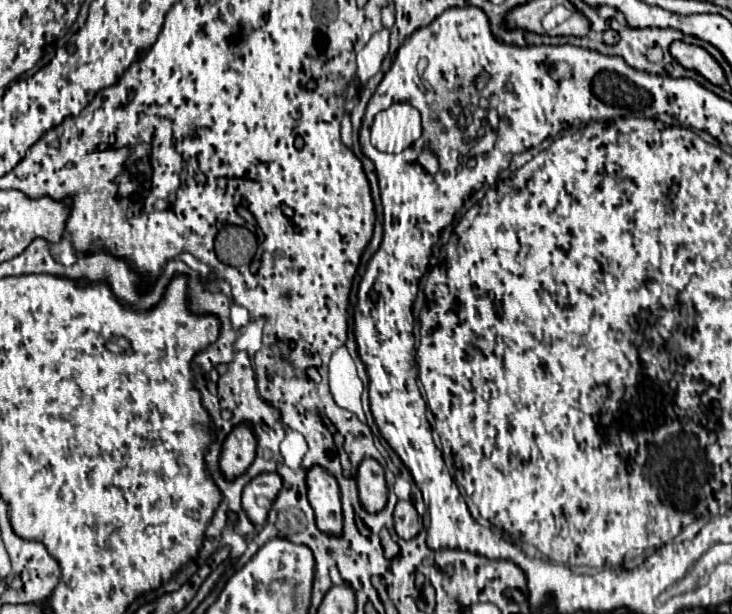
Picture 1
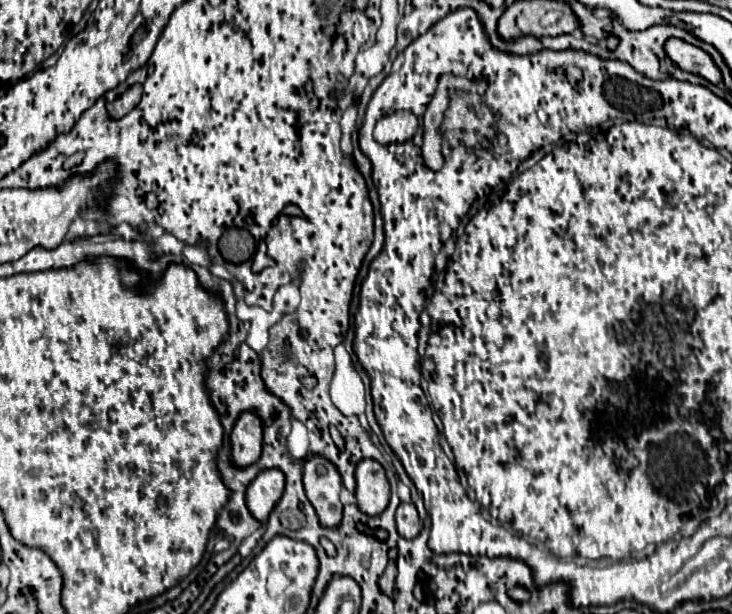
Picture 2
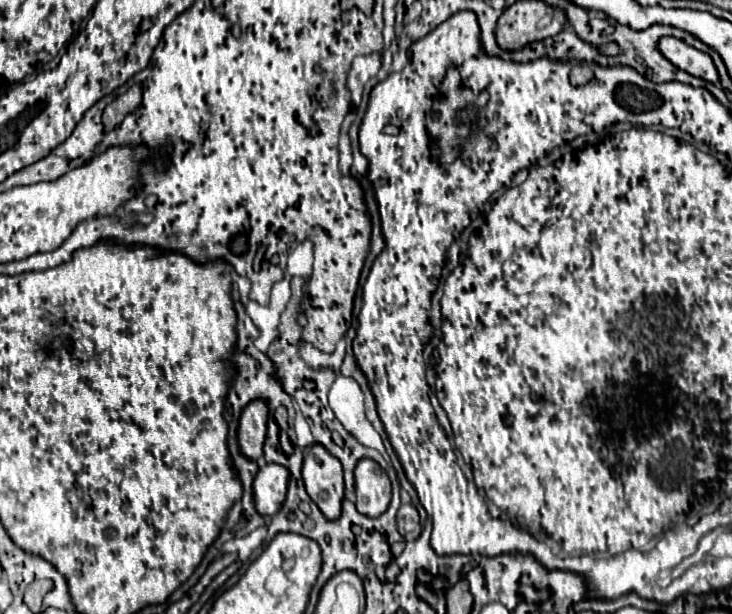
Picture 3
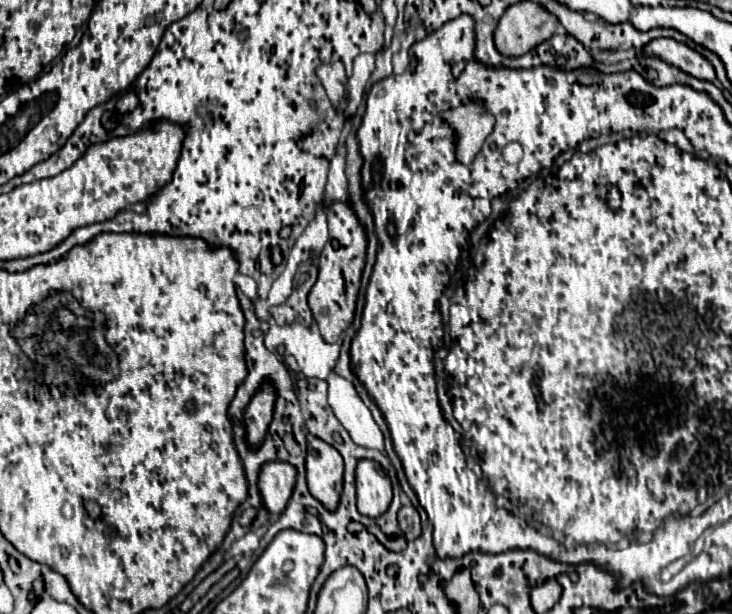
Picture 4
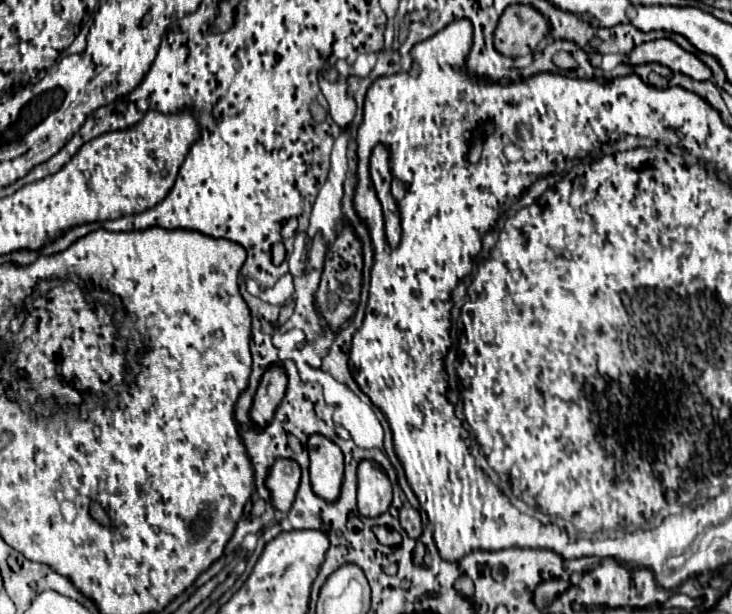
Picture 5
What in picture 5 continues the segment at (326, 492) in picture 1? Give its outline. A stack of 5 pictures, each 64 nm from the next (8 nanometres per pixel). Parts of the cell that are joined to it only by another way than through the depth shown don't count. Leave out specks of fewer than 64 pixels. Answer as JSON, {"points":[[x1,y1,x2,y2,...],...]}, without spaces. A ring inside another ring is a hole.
{"points":[[312,434,306,448,310,454,310,482,314,494,328,502,336,500,344,478,344,454,340,446,326,436]]}

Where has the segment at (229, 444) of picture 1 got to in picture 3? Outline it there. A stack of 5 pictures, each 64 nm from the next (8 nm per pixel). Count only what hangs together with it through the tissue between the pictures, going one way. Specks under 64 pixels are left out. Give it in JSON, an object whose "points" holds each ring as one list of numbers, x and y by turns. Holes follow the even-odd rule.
{"points":[[252,400,252,404,248,404,246,410,242,412,238,428,240,450,250,460,262,458,266,424,268,424,268,404,264,404,264,400]]}

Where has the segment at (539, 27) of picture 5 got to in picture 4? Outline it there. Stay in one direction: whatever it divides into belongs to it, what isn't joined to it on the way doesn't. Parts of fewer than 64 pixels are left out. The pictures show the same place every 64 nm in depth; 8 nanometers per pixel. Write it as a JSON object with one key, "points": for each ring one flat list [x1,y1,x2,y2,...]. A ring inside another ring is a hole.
{"points":[[534,2,512,4,498,22,494,44,504,56,524,56,556,32,558,20]]}

